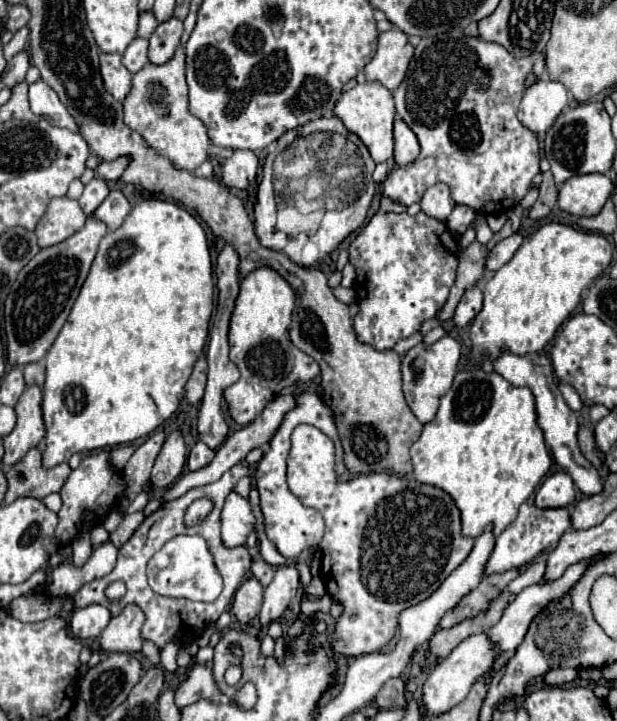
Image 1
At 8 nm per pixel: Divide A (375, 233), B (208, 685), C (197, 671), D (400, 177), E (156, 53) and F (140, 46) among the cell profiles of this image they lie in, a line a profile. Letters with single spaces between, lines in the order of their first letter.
A
B C
D
E
F

